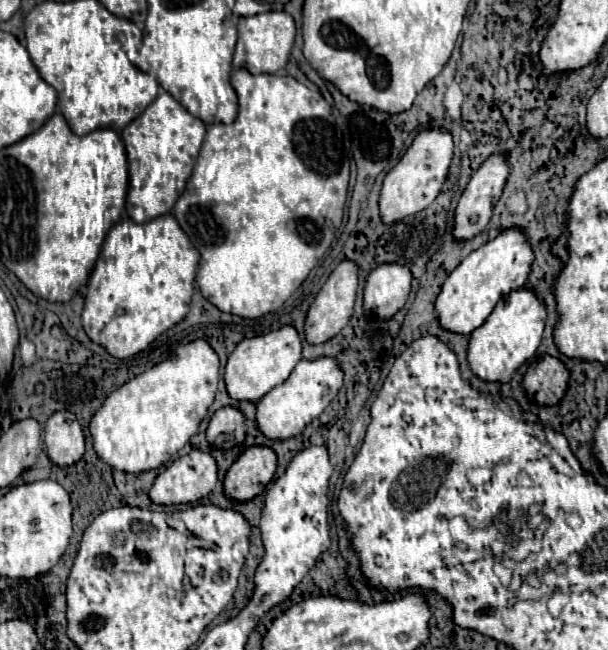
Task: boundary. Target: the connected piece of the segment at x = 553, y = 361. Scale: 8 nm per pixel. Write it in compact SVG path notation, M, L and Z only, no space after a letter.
M545 355L539 361L535 361L523 377L523 387L529 399L535 397L535 403L539 405L559 403L567 391L567 385L569 369L565 367L565 363L551 355Z

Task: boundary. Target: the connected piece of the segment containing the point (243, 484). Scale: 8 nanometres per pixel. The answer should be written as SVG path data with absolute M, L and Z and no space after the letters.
M247 447L225 475L225 493L237 501L249 501L265 489L275 469L277 455L271 447Z

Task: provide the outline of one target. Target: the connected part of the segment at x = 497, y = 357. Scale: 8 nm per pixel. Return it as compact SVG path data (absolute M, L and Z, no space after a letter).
M521 287L499 299L487 321L471 333L469 365L485 381L509 381L513 373L535 355L547 319L547 307L533 289Z

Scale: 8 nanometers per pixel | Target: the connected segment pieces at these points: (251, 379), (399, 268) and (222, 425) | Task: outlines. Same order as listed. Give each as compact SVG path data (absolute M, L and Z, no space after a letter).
M285 325L277 331L271 331L271 333L265 333L259 337L243 339L227 359L225 385L227 385L229 395L239 401L257 403L263 395L267 395L273 387L277 387L279 383L283 383L289 377L289 373L301 359L301 349L303 349L301 335L291 325Z
M383 263L377 269L373 269L365 283L365 297L363 297L365 311L375 313L379 319L391 319L405 305L405 301L411 293L411 279L413 279L411 271L405 265Z
M223 407L209 421L207 441L217 449L231 449L243 443L245 433L245 415L235 407Z

